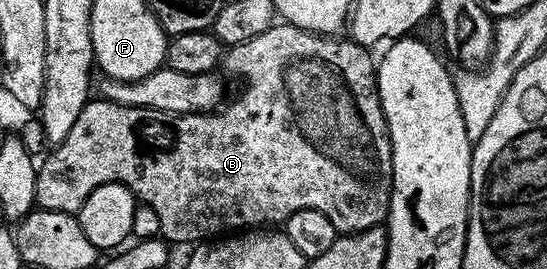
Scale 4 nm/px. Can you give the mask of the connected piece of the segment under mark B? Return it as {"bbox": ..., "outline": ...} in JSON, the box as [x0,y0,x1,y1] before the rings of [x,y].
{"bbox":[35,21,393,245],"outline":[[[277,21],[271,29],[267,29],[267,33],[259,33],[259,37],[251,37],[251,41],[232,44],[227,51],[227,63],[229,59],[230,65],[235,70],[245,74],[245,88],[233,104],[230,102],[224,109],[212,113],[172,115],[166,111],[128,107],[113,103],[110,99],[94,98],[86,103],[83,113],[79,113],[79,121],[75,121],[71,133],[67,133],[67,137],[63,137],[63,141],[50,150],[53,152],[45,160],[40,160],[35,189],[36,206],[43,211],[58,211],[71,215],[80,212],[83,201],[87,201],[87,197],[91,197],[91,193],[99,189],[99,185],[121,183],[140,202],[151,205],[151,209],[159,213],[161,235],[173,245],[174,243],[196,245],[202,241],[212,240],[217,237],[213,235],[219,234],[220,231],[237,233],[242,229],[265,229],[270,226],[268,223],[281,225],[288,215],[299,209],[319,209],[319,213],[323,213],[323,217],[328,217],[331,225],[335,225],[339,233],[352,233],[382,226],[389,218],[389,198],[393,192],[393,142],[389,140],[389,126],[377,92],[377,63],[370,48],[363,46],[362,43],[353,42],[352,38],[341,38],[318,35],[315,31]]]}

